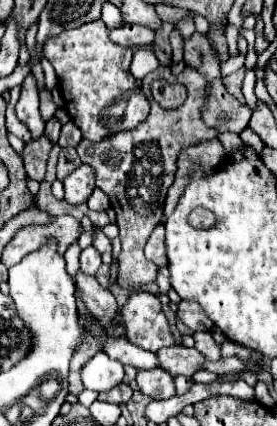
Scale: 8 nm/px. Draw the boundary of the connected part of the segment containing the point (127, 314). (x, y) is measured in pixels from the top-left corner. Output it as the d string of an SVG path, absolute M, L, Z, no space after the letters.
M135 292L121 312L127 338L135 346L156 353L165 346L175 344L157 296L147 292Z

